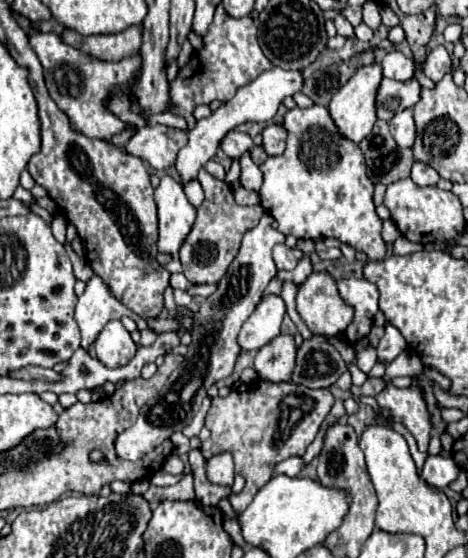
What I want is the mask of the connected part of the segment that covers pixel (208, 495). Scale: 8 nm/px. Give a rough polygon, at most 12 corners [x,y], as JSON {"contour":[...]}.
{"contour":[[190,450],[196,500],[216,506],[230,488],[208,482],[204,456]]}

